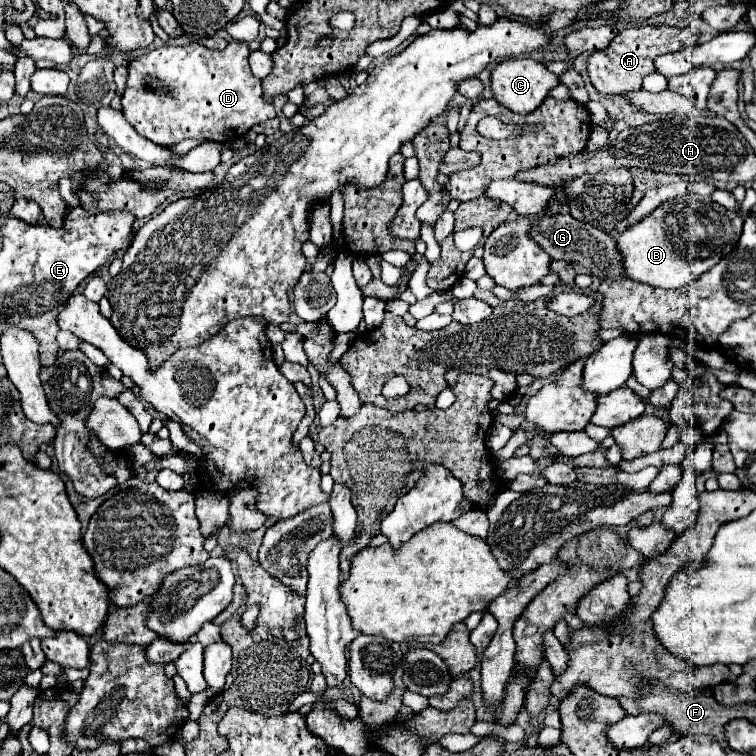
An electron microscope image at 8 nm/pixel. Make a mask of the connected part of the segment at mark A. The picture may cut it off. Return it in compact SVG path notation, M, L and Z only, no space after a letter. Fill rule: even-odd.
M639 26L621 30L607 48L595 50L587 60L589 80L600 93L623 95L629 90L641 90L641 82L647 74L655 72L653 60L661 54L683 50L685 46L693 48L699 42L699 30L691 28L673 28L673 26Z

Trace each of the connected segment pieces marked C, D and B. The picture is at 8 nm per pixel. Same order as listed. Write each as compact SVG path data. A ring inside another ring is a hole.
M511 58L511 60L503 60L499 62L493 72L491 72L491 90L493 90L493 98L505 106L507 110L515 112L515 114L529 114L535 108L539 108L539 104L549 96L551 88L555 88L559 84L557 76L553 72L549 72L541 62L531 60L531 58Z
M231 42L227 44L225 50L211 50L201 44L155 48L129 64L129 78L127 78L127 88L121 96L121 104L123 104L123 114L127 122L141 136L161 146L175 146L185 138L199 138L199 140L225 144L239 136L245 136L251 126L276 117L273 104L266 102L263 98L261 80L251 74L249 46L245 42ZM151 78L165 84L163 94L161 90L155 90L149 86Z
M679 196L665 200L639 224L619 232L615 242L623 258L623 274L629 280L659 288L681 288L727 256L727 252L735 248L741 228L743 218L711 198L697 200L691 196Z

